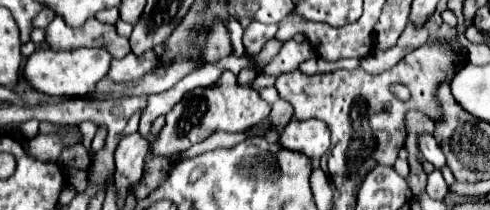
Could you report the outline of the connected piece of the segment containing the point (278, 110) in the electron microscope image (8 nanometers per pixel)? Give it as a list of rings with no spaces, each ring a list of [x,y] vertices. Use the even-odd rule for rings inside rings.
[[[278,99],[274,105],[272,105],[272,111],[270,111],[270,125],[278,129],[282,129],[290,119],[292,119],[292,105],[286,105],[284,99]]]

